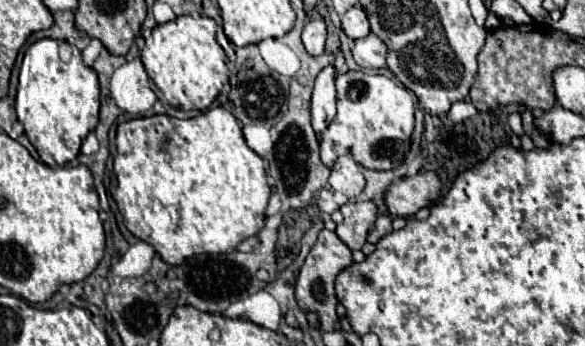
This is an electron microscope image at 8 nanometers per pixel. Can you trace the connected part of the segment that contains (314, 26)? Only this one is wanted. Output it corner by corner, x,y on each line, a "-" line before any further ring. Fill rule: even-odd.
309,18
309,20
305,22
303,36
301,36
307,54
311,54
311,56
321,56
321,54
323,54
323,48
325,48
325,36
327,36
325,22
323,22
321,18

